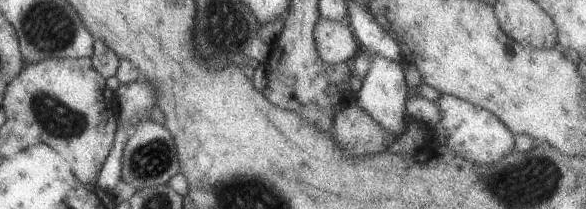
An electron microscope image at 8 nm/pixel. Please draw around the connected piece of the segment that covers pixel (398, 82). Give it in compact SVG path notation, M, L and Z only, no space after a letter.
M367 47L362 52L370 58L369 69L362 79L361 88L357 91L356 105L361 107L375 123L381 125L391 135L401 135L406 131L405 125L405 101L411 94L406 87L404 74L399 62L390 61L380 57L375 51L369 51Z

